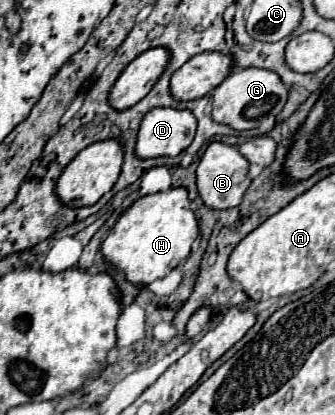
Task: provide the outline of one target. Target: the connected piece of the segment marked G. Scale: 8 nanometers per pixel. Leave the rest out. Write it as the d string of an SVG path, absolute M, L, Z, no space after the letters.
M248 67L240 71L232 71L212 93L212 119L216 123L230 125L236 131L242 129L256 129L262 125L266 117L276 117L284 103L288 101L288 89L284 87L284 81L268 69Z

